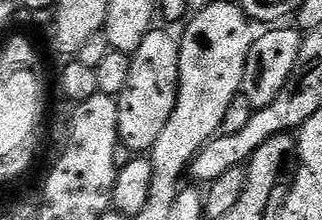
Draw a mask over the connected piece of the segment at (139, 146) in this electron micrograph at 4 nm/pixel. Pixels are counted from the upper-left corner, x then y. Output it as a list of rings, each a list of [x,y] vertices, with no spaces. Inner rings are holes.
[[[160,29],[149,31],[147,37],[143,37],[143,45],[132,52],[131,77],[127,77],[127,89],[123,89],[116,100],[119,109],[119,142],[134,153],[152,151],[167,121],[171,121],[171,113],[175,113],[180,52],[178,40]]]

